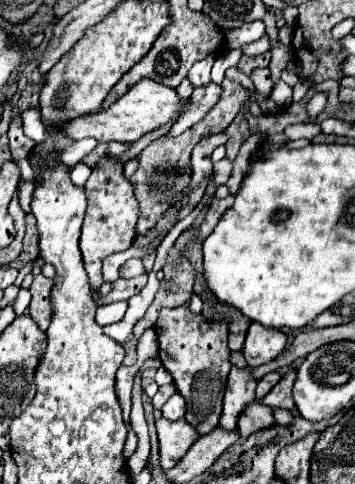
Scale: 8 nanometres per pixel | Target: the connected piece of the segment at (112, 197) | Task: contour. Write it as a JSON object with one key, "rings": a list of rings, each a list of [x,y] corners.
{"rings":[[[112,157],[100,161],[100,167],[96,167],[96,171],[92,171],[92,175],[88,177],[84,191],[88,199],[88,209],[80,235],[80,251],[90,285],[96,289],[102,285],[102,261],[108,255],[126,251],[132,245],[132,231],[138,221],[138,203],[132,195],[132,185],[122,175],[122,165],[118,165]]]}

